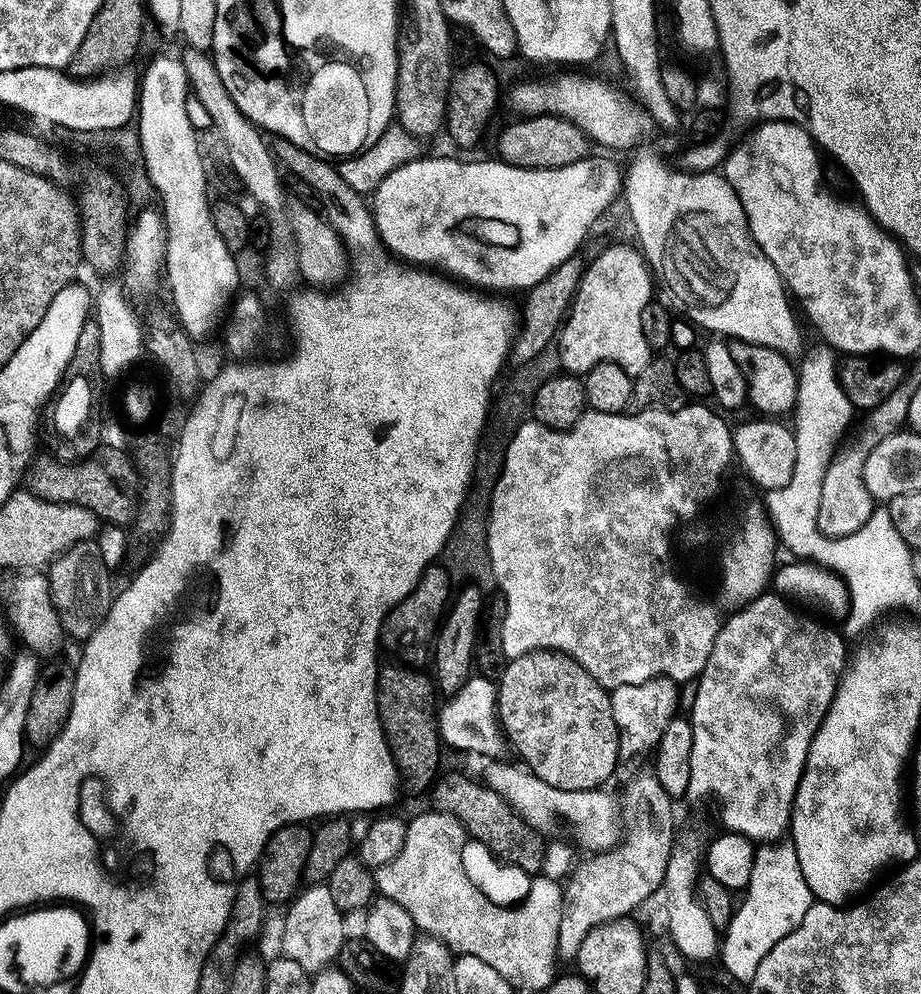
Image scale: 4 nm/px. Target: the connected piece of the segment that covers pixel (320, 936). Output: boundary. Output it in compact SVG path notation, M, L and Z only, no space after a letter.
M309 883L307 887L287 905L286 911L288 911L288 913L284 916L284 929L280 932L279 951L286 958L298 962L298 966L302 966L302 970L306 970L309 974L315 974L319 972L321 968L329 967L329 965L339 957L346 939L346 933L344 933L344 920L346 920L346 916L345 913L338 910L338 906L334 906L334 897L330 895L327 883Z

